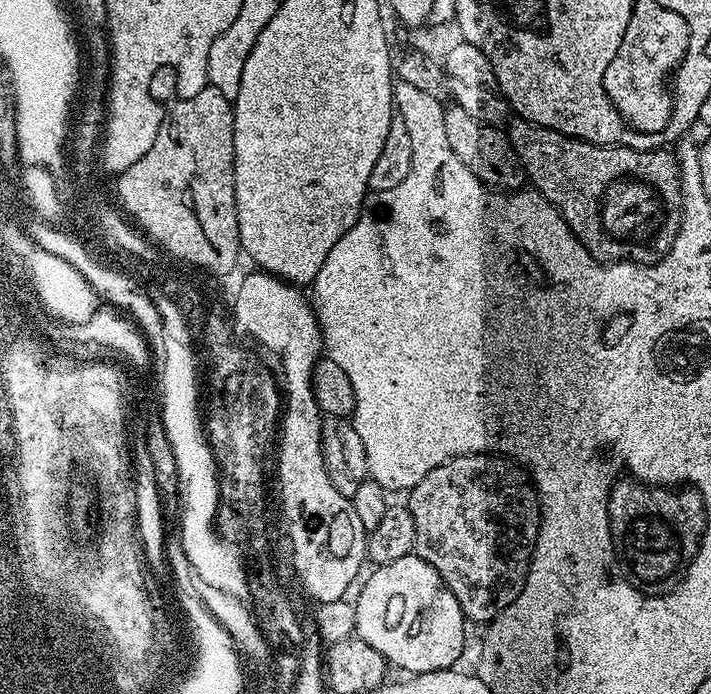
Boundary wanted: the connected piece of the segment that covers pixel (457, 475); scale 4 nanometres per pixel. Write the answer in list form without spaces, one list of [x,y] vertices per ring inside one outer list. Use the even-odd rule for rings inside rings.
[[[471,452],[469,456],[453,456],[442,466],[432,468],[430,474],[426,474],[422,478],[422,482],[418,482],[413,488],[407,489],[407,496],[406,507],[410,518],[414,518],[415,555],[421,556],[430,566],[434,566],[434,570],[438,570],[444,587],[452,591],[454,598],[458,598],[458,606],[462,610],[465,621],[472,623],[473,620],[474,623],[484,626],[495,620],[501,612],[505,612],[516,601],[518,594],[524,589],[524,583],[528,577],[528,568],[532,564],[532,556],[536,550],[536,539],[542,523],[539,518],[538,502],[534,498],[534,492],[529,491],[527,486],[520,486],[520,479],[516,473],[514,462],[507,456],[487,452]]]

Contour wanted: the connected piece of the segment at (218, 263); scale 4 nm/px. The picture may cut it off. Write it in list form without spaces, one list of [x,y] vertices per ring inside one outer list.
[[[205,86],[194,94],[194,98],[185,100],[176,100],[173,108],[169,107],[164,114],[164,121],[158,126],[158,134],[154,134],[154,143],[147,150],[148,156],[144,156],[139,164],[136,164],[127,176],[124,176],[120,182],[120,192],[124,197],[124,203],[132,209],[139,217],[140,224],[146,228],[156,239],[163,241],[172,249],[172,252],[179,253],[180,256],[187,256],[188,260],[196,260],[198,264],[208,265],[209,270],[229,270],[232,265],[232,259],[235,254],[241,254],[240,235],[238,234],[238,214],[236,213],[236,195],[234,194],[234,114],[232,113],[233,101],[227,100],[218,89]]]

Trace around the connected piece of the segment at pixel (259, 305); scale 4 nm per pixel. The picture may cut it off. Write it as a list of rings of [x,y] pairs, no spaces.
[[[252,270],[251,280],[240,291],[236,312],[244,324],[260,324],[264,340],[272,340],[276,348],[284,348],[284,368],[288,368],[288,380],[312,380],[317,360],[322,355],[322,337],[320,323],[316,321],[315,311],[309,297],[304,296],[299,287],[271,276],[263,270]]]

